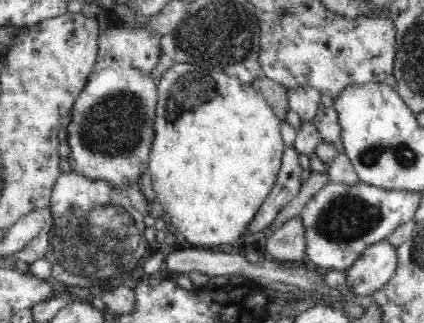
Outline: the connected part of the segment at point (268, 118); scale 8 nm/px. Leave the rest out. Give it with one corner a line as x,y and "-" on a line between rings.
176,62
160,78
157,93
154,139
147,171
158,205
168,213
172,225
192,247
240,247
248,225
272,191
281,171
285,150
281,136
282,121
248,82
206,66

